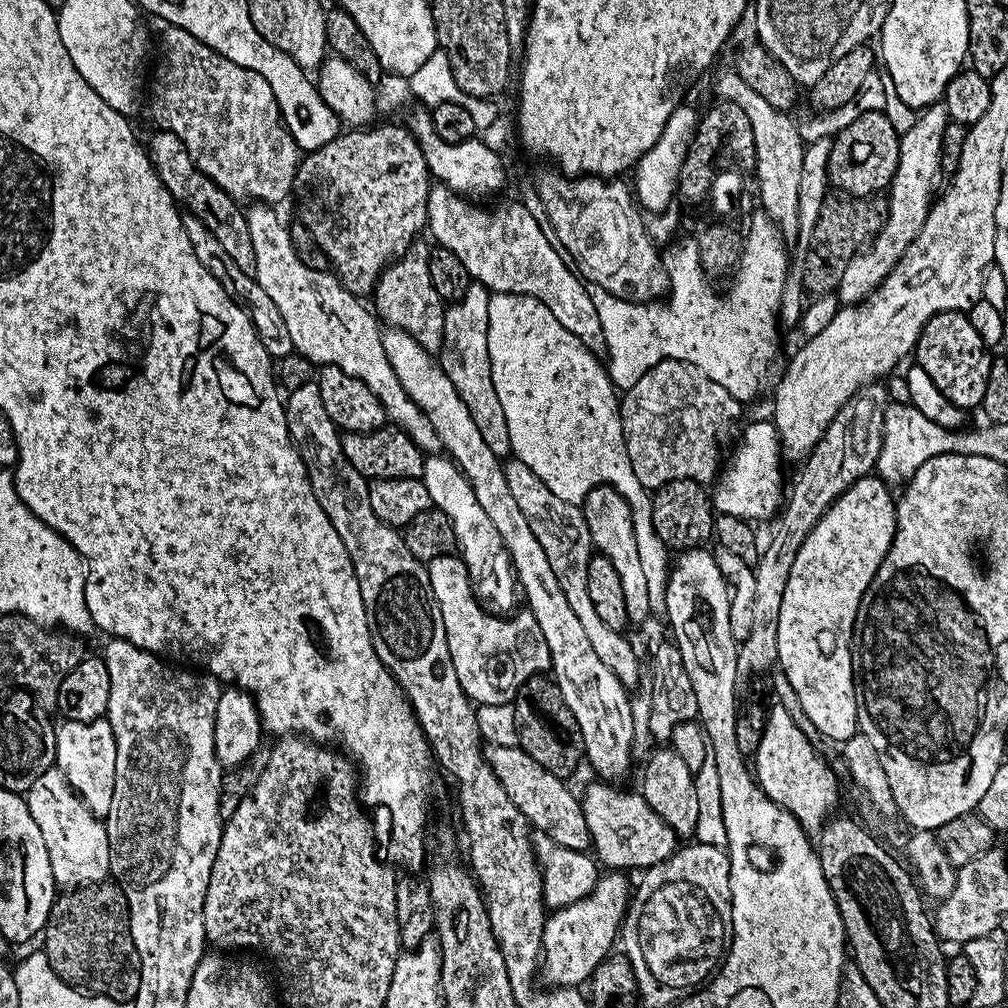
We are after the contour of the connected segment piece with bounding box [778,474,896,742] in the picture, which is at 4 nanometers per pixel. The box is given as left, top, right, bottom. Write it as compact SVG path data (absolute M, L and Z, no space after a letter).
M875 474L851 484L828 507L814 530L810 530L806 542L802 542L802 550L798 550L798 558L794 558L794 567L790 570L790 582L786 582L786 594L782 594L782 610L778 614L778 668L790 686L794 686L806 718L828 740L845 742L858 732L858 685L852 680L852 627L860 600L874 574L878 574L878 566L882 566L896 533L896 500L892 492Z

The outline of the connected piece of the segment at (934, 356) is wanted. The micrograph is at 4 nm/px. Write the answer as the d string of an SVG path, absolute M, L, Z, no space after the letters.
M943 312L926 322L914 349L914 360L926 370L934 386L947 400L960 409L976 410L984 401L986 382L990 378L990 366L994 359L993 353L988 352L991 352L989 345L978 338L978 330L970 326L965 313Z

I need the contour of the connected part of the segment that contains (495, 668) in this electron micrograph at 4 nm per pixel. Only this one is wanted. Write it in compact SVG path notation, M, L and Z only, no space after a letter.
M459 555L443 556L427 561L430 590L434 590L434 598L438 602L438 610L442 610L442 626L446 626L446 642L448 656L454 662L454 674L458 674L458 682L469 700L477 705L506 704L517 699L516 691L531 678L535 672L547 673L552 666L550 646L546 646L546 637L542 634L534 614L521 610L513 620L504 620L503 615L487 611L476 597L473 581L468 579L467 566Z

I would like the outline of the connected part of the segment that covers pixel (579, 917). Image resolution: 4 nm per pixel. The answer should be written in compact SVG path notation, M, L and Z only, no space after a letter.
M612 870L601 875L596 881L594 890L586 898L574 902L565 908L555 909L545 919L544 937L542 938L542 976L549 980L549 985L570 988L580 986L591 977L592 971L597 968L613 951L612 943L617 943L622 932L622 921L626 907L630 902L630 884L623 871Z

